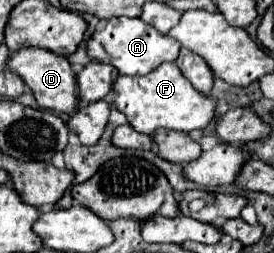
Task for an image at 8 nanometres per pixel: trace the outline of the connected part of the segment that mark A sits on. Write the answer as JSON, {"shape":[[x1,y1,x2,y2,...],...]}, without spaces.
{"shape":[[119,17,119,23,113,27,109,39,103,43,105,51,105,61,117,67,121,75,143,75,149,73,151,69,159,67,165,61,175,61,181,45,173,37,161,35,157,29,151,29,143,19,129,19,129,17]]}

